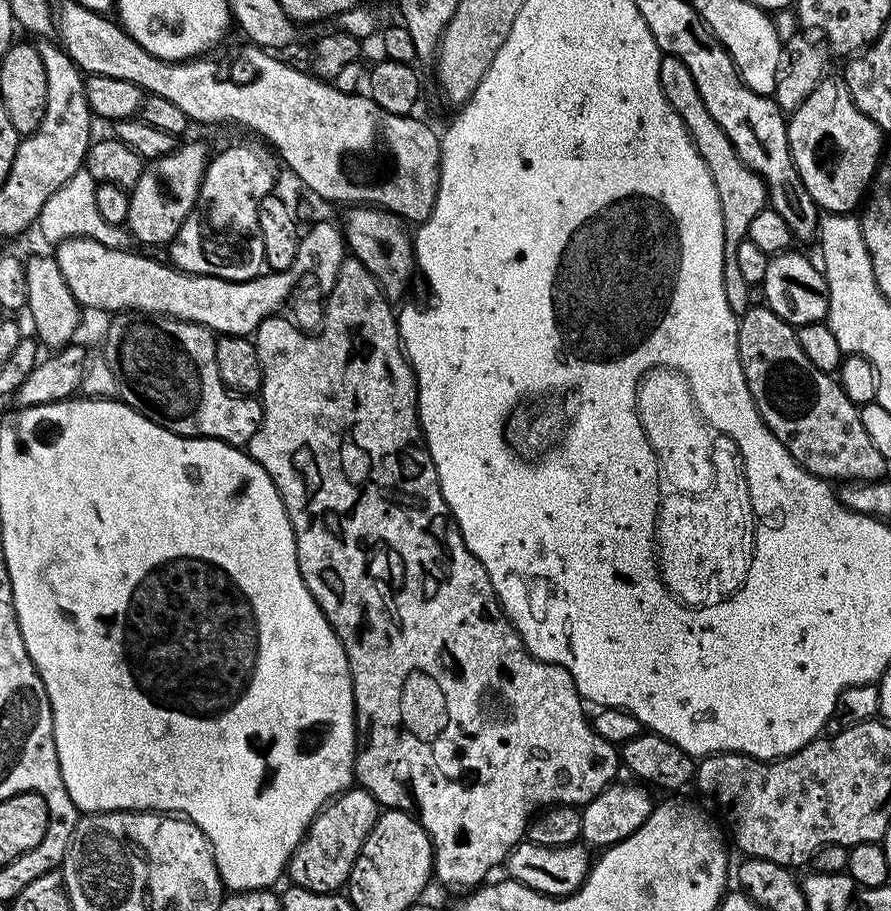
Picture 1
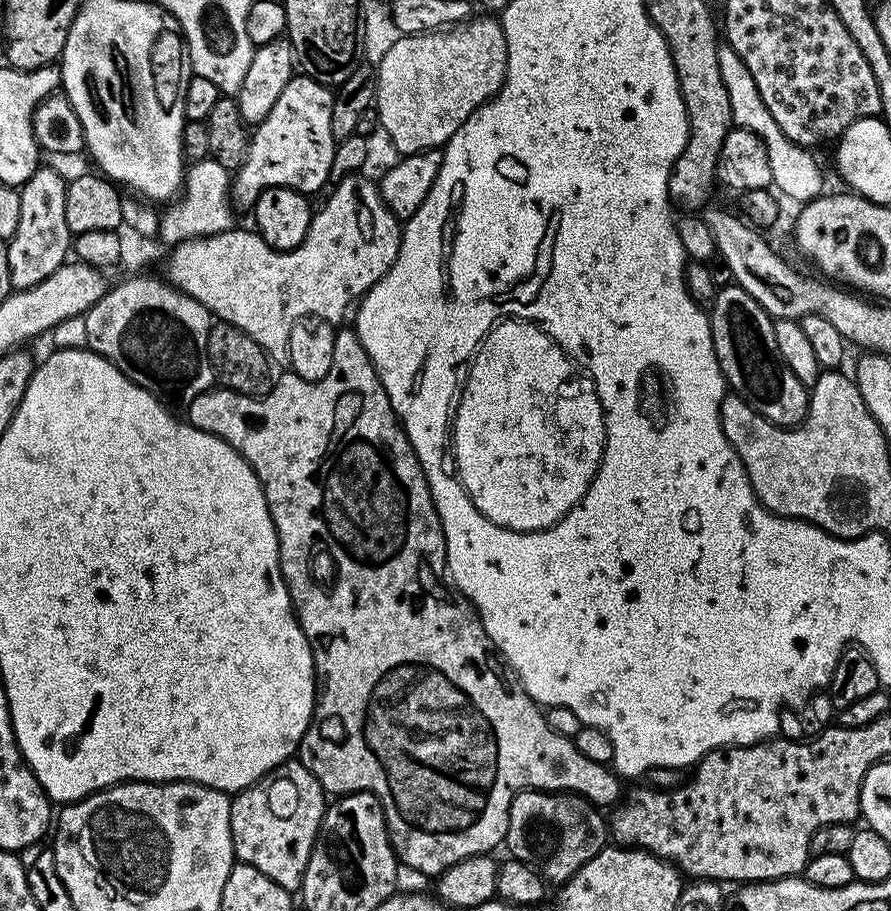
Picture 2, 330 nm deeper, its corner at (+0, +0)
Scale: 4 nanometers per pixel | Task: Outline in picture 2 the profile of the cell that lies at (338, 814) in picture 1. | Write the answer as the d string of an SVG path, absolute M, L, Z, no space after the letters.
M298 758L282 762L258 784L231 797L230 834L236 860L253 864L286 891L299 889L326 807L324 787Z

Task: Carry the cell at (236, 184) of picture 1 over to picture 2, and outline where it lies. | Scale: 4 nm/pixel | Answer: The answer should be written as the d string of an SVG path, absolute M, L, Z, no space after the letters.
M303 74L293 75L292 81L282 90L278 102L274 102L274 110L266 114L266 118L260 124L255 125L248 142L248 153L242 162L242 166L235 169L232 176L232 203L237 209L255 209L256 199L267 188L293 188L295 192L313 194L331 177L331 164L335 156L338 142L332 136L330 130L330 114L332 113L333 89L325 84L319 84Z

